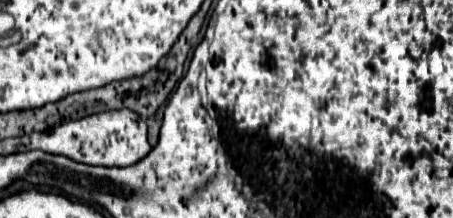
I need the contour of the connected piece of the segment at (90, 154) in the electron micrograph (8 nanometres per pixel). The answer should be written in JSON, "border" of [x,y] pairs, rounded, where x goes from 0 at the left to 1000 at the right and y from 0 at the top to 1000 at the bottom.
{"border":[[[243,505],[203,523],[163,560],[141,560],[128,587],[102,596],[102,697],[141,706],[181,752],[208,761],[291,761],[313,734],[336,670],[327,661],[322,550],[291,505]]]}

